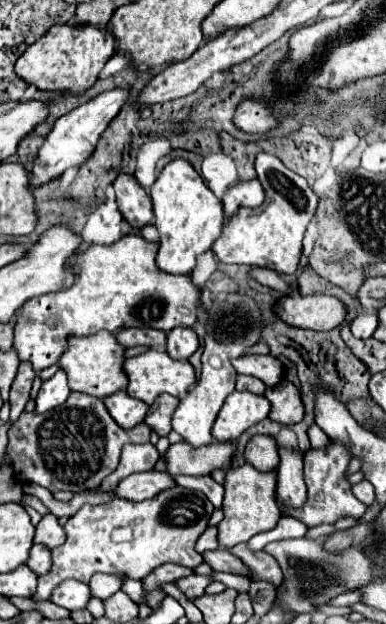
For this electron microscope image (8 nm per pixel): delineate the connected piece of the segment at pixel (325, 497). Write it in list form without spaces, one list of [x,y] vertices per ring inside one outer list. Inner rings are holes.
[[[331,442],[327,448],[323,450],[309,450],[305,454],[305,468],[307,468],[307,488],[309,488],[309,498],[305,502],[303,508],[299,510],[291,510],[289,516],[295,516],[299,520],[303,520],[309,528],[321,524],[321,522],[329,522],[333,524],[339,516],[363,516],[367,512],[367,506],[357,500],[351,492],[351,484],[345,480],[345,470],[347,464],[351,460],[351,454],[347,452],[347,448],[343,448],[337,442]]]

